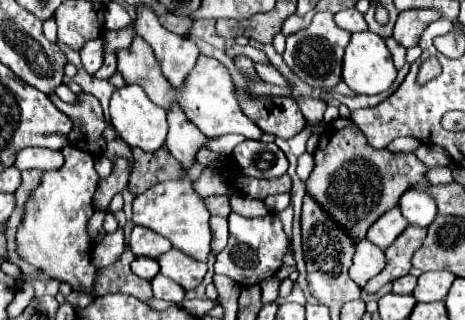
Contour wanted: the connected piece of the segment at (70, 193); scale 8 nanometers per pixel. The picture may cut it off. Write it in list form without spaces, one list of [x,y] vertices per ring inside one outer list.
[[[77,147],[63,149],[65,163],[57,171],[43,173],[41,185],[25,203],[25,215],[17,229],[17,255],[35,265],[41,273],[69,283],[73,291],[91,295],[99,269],[91,263],[93,243],[87,235],[87,221],[93,215],[91,199],[97,189],[99,175],[93,167],[93,157]]]

